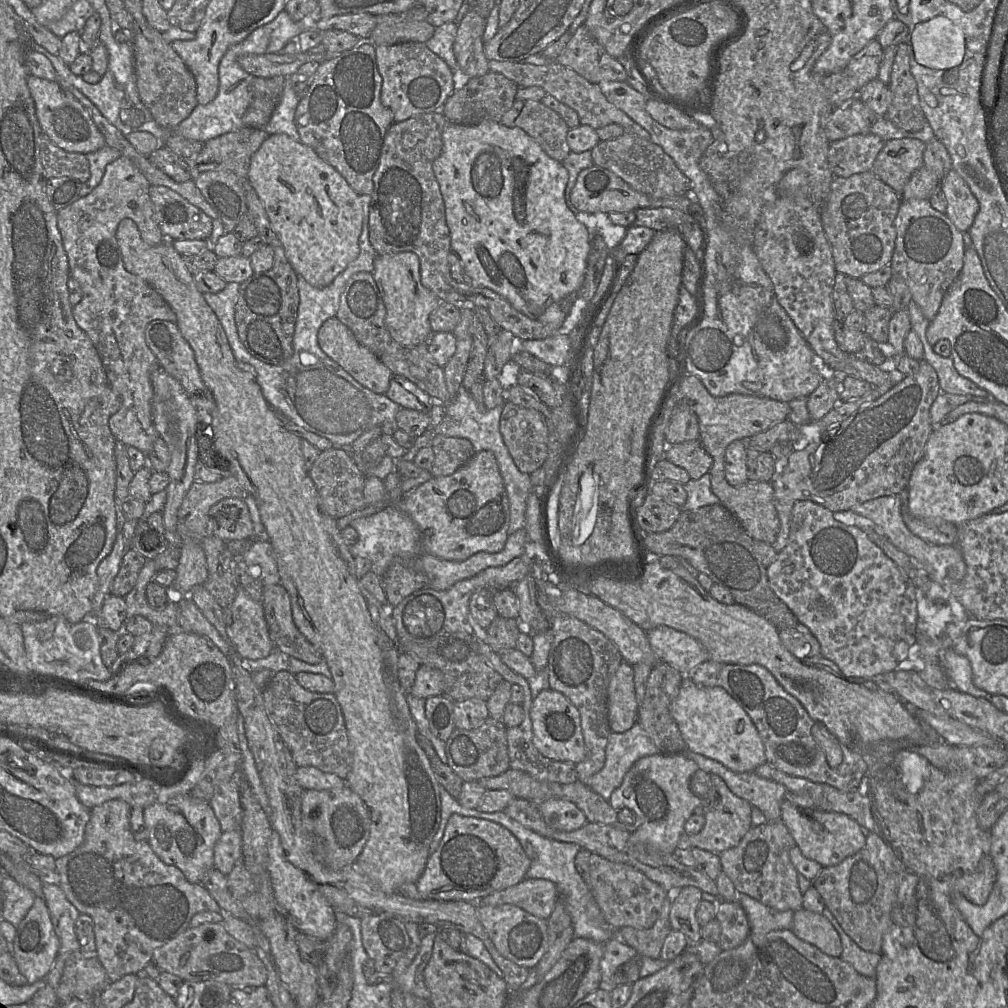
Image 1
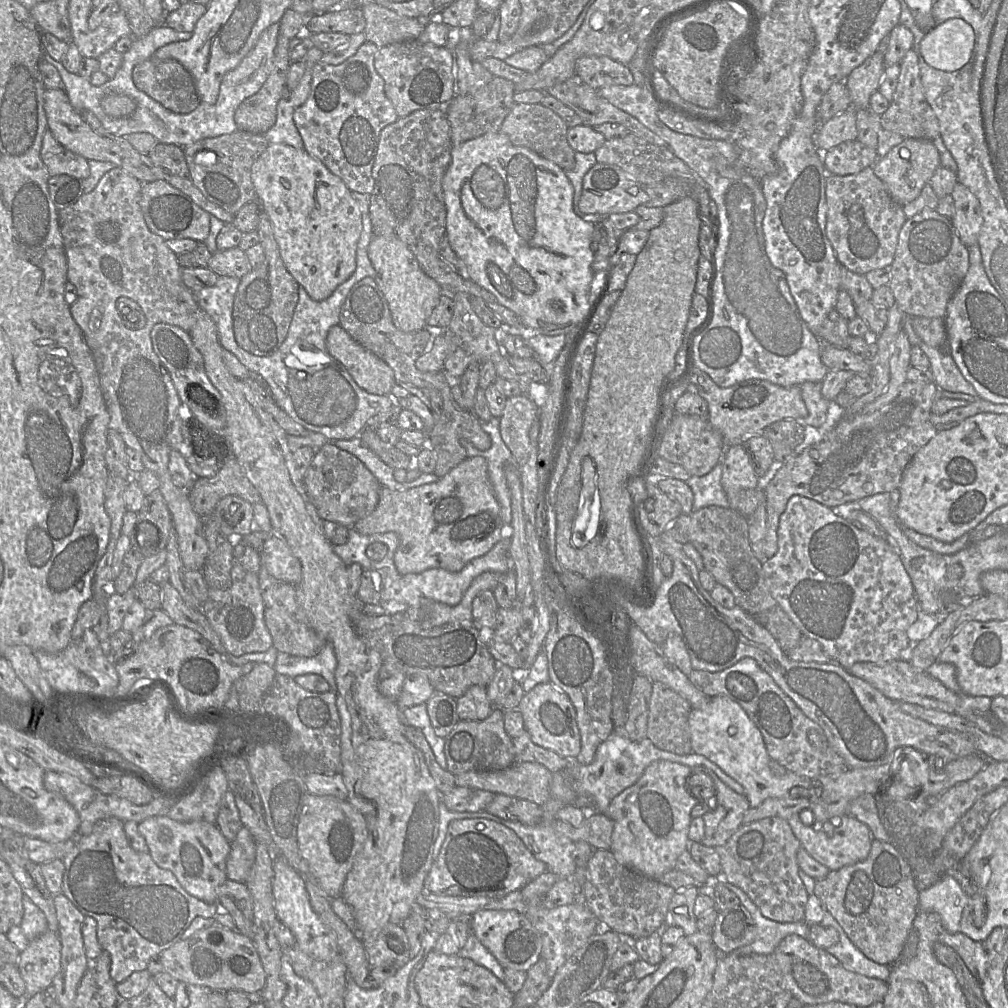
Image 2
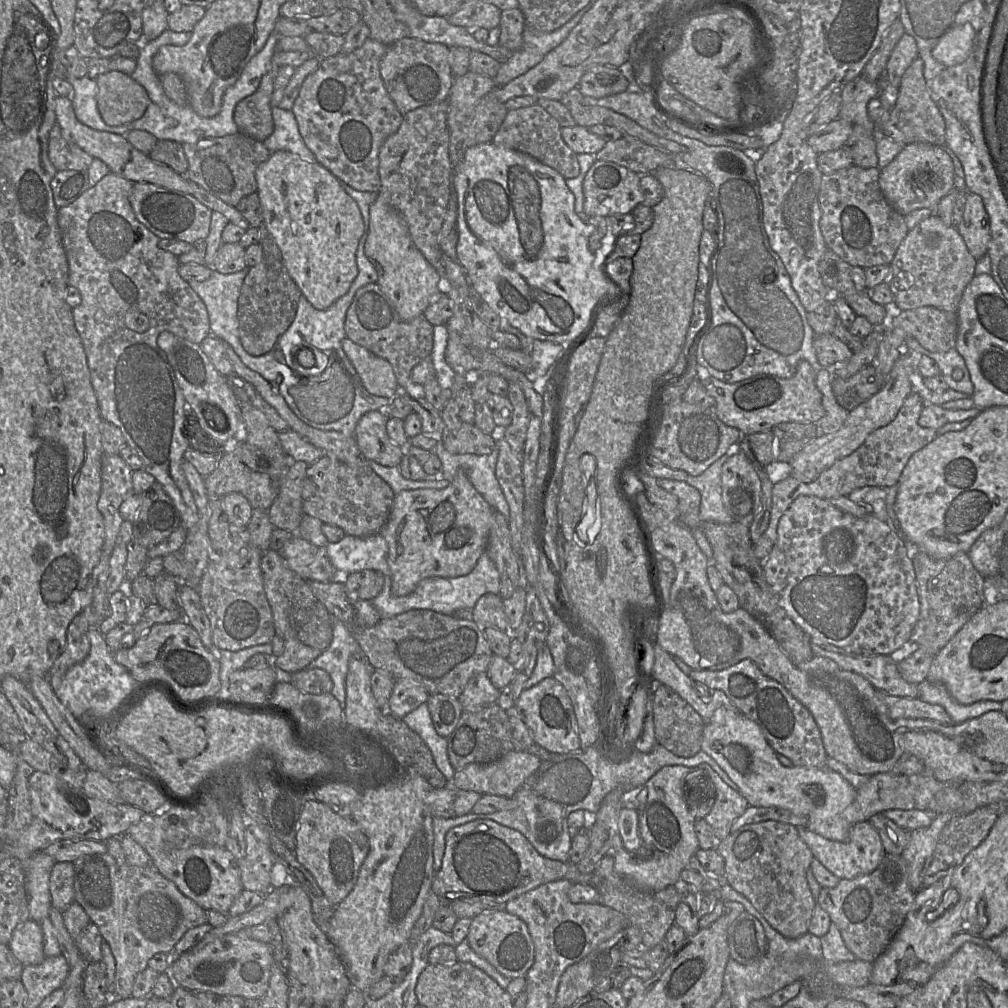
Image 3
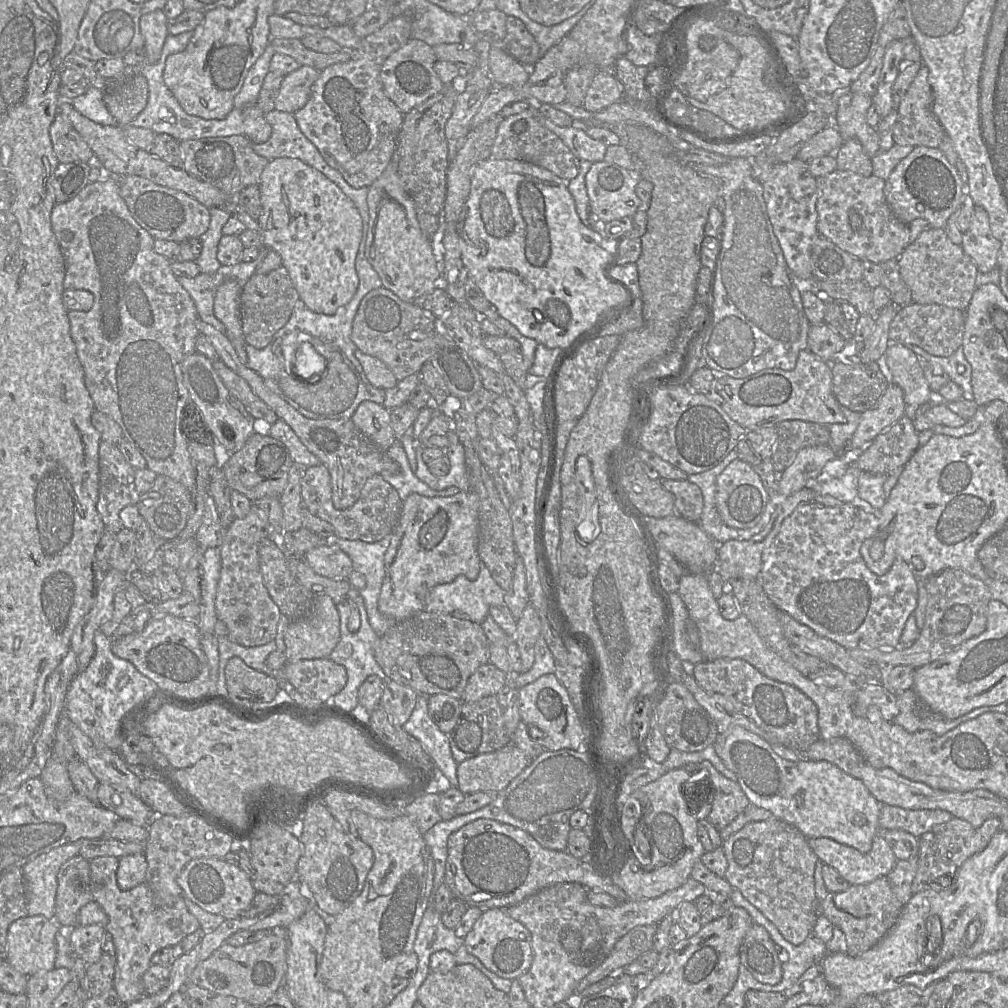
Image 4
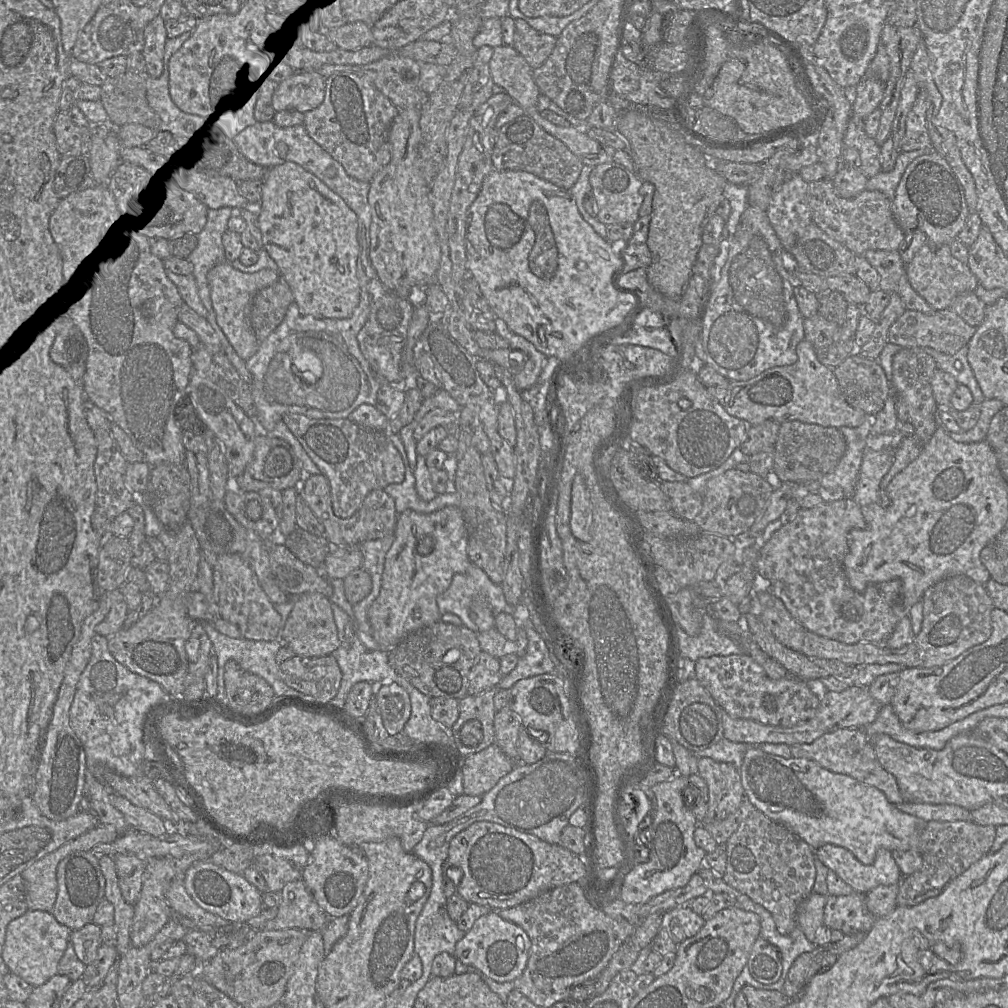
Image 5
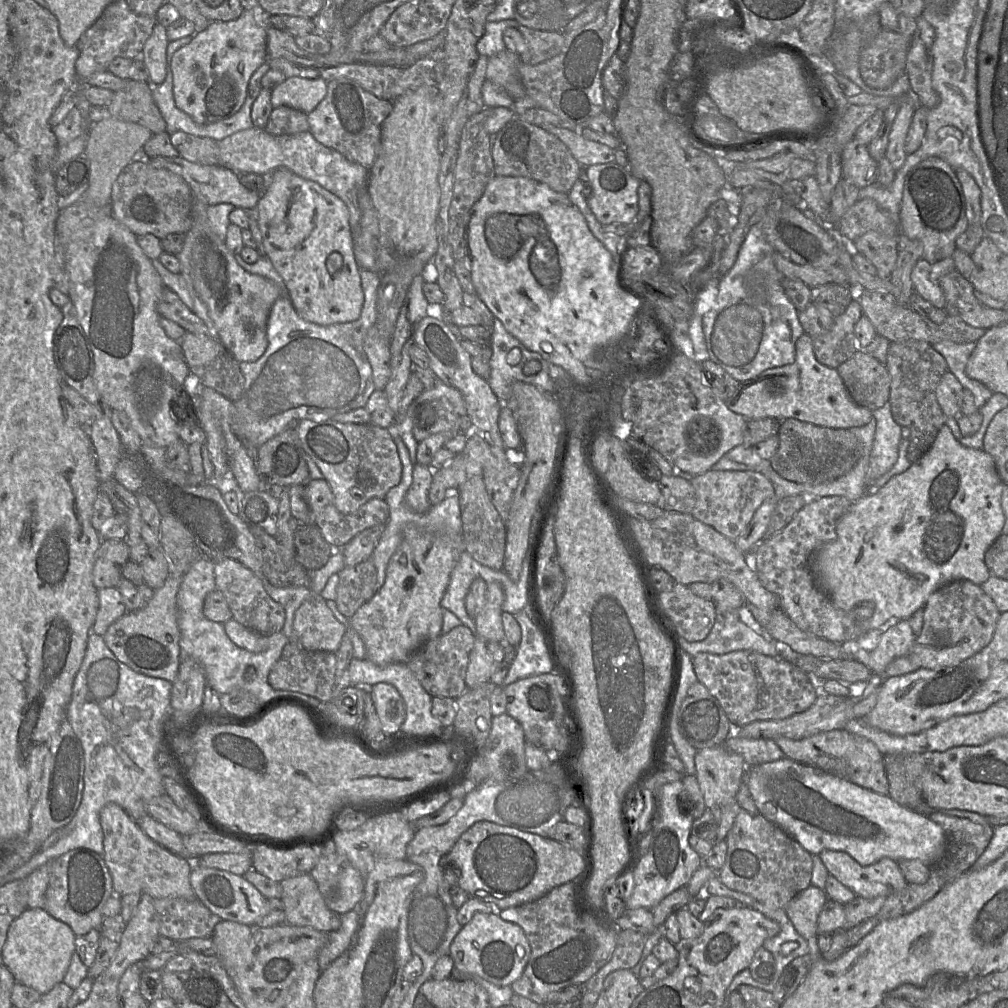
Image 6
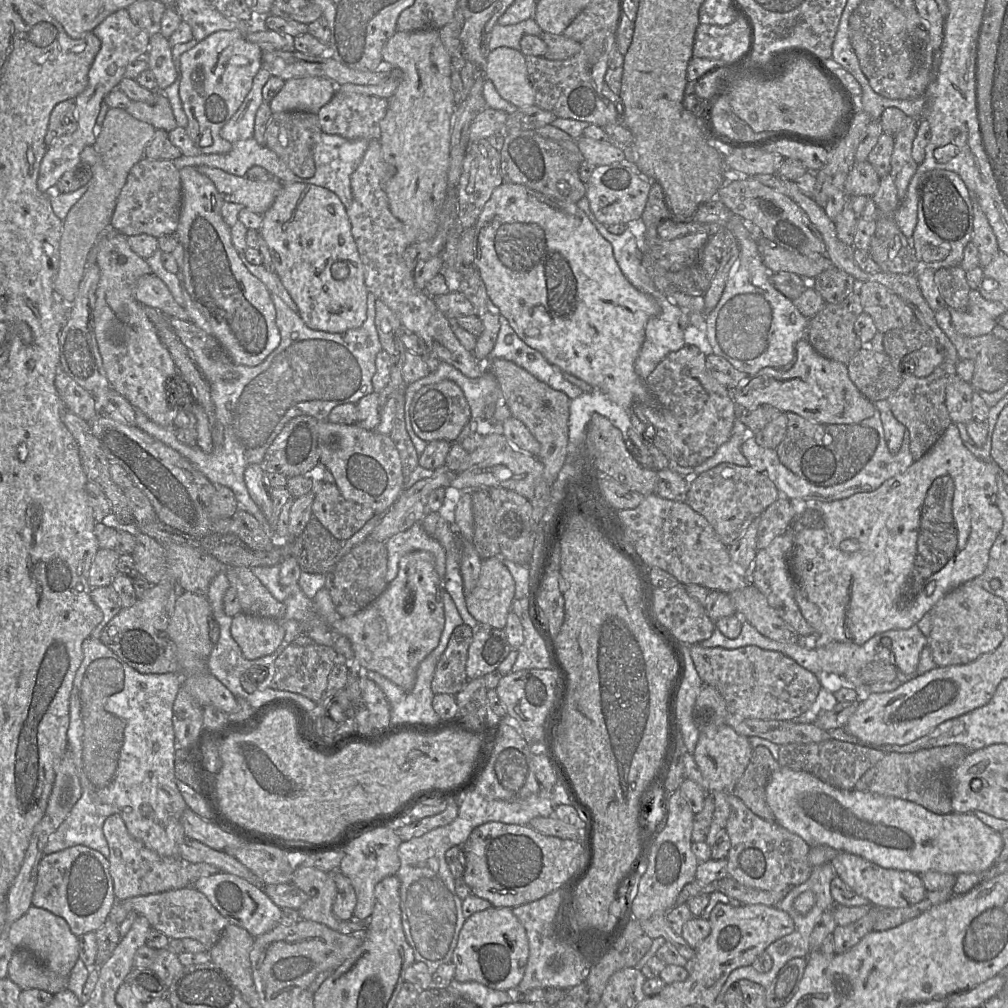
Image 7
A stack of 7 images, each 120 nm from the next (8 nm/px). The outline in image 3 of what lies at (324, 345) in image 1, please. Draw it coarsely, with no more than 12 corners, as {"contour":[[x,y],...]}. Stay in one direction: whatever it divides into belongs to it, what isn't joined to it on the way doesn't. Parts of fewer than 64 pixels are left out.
{"contour":[[348,338],[342,348],[370,394],[401,391],[387,360]]}

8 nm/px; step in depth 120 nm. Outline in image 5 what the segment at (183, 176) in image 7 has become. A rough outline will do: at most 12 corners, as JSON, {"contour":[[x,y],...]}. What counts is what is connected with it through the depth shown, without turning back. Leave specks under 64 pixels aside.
{"contour":[[227,261],[207,274],[216,322],[244,361],[260,343],[252,299],[279,271]]}

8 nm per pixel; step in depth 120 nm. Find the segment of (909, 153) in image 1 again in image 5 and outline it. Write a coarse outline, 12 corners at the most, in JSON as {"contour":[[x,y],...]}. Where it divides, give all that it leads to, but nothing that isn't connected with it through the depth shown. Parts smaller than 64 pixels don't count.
{"contour":[[936,151],[915,158],[891,199],[906,233],[933,247],[965,226],[964,190]]}

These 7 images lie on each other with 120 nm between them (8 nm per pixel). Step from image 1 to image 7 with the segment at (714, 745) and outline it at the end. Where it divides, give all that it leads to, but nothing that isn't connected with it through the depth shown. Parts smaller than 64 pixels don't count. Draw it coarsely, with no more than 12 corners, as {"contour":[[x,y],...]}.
{"contour":[[772,773],[775,821],[886,869],[979,874],[1003,849],[973,813]]}

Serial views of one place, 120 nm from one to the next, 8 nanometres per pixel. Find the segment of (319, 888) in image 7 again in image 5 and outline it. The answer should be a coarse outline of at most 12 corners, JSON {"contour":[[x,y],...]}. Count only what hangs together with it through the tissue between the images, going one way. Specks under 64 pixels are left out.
{"contour":[[303,880],[281,890],[277,916],[253,931],[322,931],[331,918]]}

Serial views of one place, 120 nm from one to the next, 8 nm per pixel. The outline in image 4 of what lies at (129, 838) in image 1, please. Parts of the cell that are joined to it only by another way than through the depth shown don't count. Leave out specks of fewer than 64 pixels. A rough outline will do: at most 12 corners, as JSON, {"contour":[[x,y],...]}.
{"contour":[[119,859],[90,863],[113,938],[113,987],[146,995],[152,956],[200,929],[184,898],[159,908],[146,882],[117,884]]}

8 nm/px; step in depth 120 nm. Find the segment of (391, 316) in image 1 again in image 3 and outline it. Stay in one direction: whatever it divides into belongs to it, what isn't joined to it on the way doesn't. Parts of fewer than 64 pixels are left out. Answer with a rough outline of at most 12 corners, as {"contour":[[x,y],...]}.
{"contour":[[376,197],[364,253],[400,318],[423,315],[440,274]]}

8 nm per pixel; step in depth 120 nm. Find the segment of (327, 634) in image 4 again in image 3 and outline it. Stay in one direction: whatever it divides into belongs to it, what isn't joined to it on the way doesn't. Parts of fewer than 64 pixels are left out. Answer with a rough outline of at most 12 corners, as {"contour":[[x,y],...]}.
{"contour":[[287,639],[273,666],[288,673],[307,668],[321,650]]}

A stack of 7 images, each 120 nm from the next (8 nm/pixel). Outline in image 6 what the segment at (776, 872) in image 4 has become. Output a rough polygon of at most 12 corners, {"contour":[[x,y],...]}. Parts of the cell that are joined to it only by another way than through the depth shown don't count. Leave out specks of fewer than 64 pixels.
{"contour":[[741,810],[719,879],[771,909],[811,885],[813,855]]}

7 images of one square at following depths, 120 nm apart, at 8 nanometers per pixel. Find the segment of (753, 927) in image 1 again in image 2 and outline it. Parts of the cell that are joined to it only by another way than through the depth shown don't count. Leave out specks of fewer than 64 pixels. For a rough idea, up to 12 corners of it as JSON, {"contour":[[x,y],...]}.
{"contour":[[724,881],[749,911],[755,941],[731,954],[768,955],[791,934],[808,940],[810,925],[768,919],[743,890]]}

